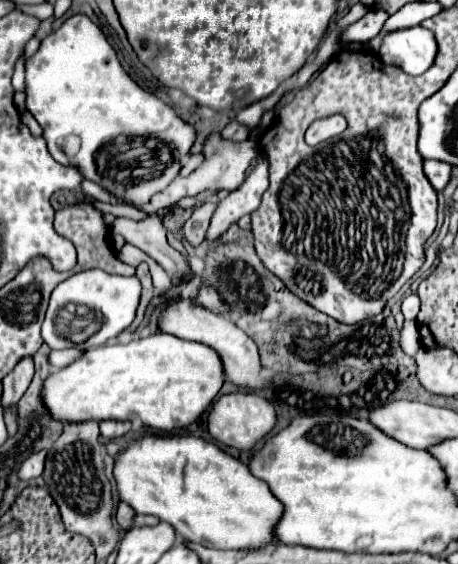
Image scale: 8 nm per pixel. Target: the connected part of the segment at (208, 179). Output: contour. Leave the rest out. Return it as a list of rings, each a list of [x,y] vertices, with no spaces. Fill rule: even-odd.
[[[214,134],[214,136],[210,136],[208,146],[212,146],[212,152],[206,154],[206,160],[202,162],[202,166],[200,166],[194,174],[190,174],[188,178],[182,178],[182,180],[174,180],[164,192],[156,194],[156,196],[154,196],[146,206],[142,206],[140,210],[144,210],[144,212],[156,212],[156,210],[160,210],[160,208],[164,208],[164,206],[170,206],[170,204],[178,202],[178,200],[184,198],[184,196],[196,196],[198,192],[202,192],[202,190],[206,190],[206,188],[222,188],[222,190],[228,190],[228,192],[236,190],[236,188],[244,182],[244,178],[246,178],[244,172],[246,172],[250,160],[256,158],[256,154],[258,154],[258,144],[256,144],[256,140],[250,140],[250,138],[248,138],[248,140],[244,140],[244,142],[226,142],[226,140],[220,140],[218,134]]]

